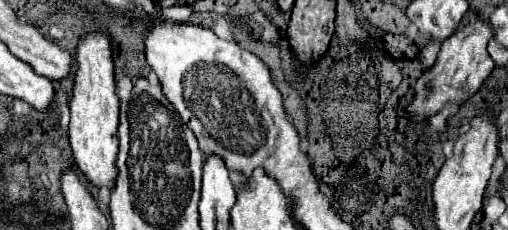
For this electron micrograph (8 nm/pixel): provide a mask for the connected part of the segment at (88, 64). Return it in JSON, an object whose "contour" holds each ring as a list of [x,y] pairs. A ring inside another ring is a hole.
{"contour":[[[90,34],[86,36],[76,50],[76,80],[74,96],[70,102],[70,146],[78,170],[96,186],[96,188],[114,188],[116,182],[116,158],[118,158],[118,96],[114,84],[114,64],[112,48],[108,36]]]}

